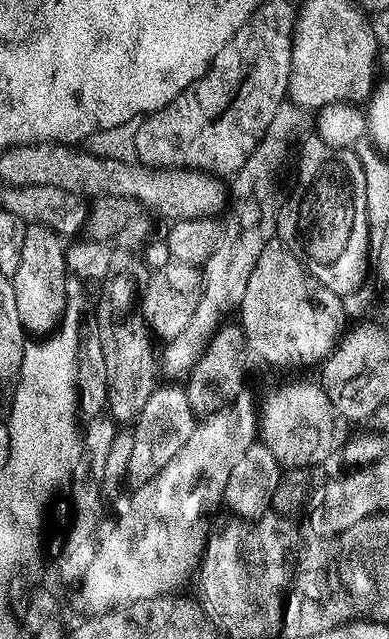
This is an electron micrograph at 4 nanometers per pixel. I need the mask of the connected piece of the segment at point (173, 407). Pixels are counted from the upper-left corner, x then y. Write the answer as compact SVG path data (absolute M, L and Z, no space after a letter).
M178 385L155 386L142 400L142 409L132 424L132 457L128 457L127 476L135 481L156 477L160 469L172 459L187 441L196 424L196 412L190 407L190 399Z

